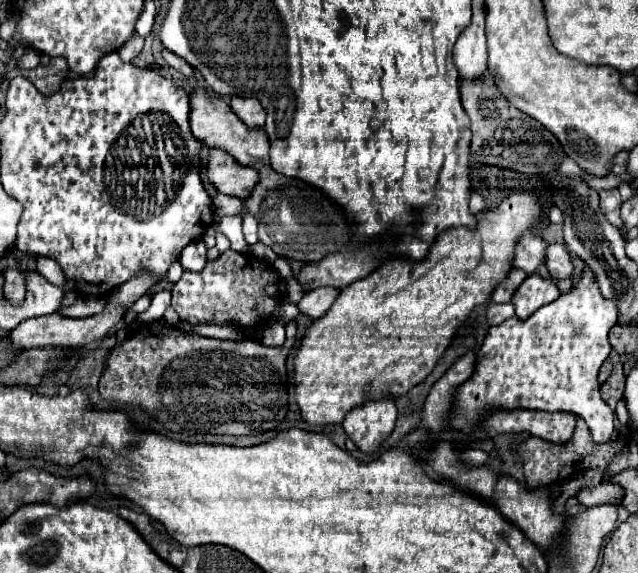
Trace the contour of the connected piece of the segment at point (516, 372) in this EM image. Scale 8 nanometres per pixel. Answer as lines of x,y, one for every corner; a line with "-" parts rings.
587,266
581,282
569,294
573,294
573,302
557,298
557,302
541,306
527,320
513,316
489,328
477,352
473,378
457,386
457,394
453,394
457,406
453,418
449,418
453,428
467,436
481,434
477,422
489,410
561,410
585,418
593,442
609,442
615,430
615,414
599,396
597,370
611,352
609,330
617,324
617,308
601,296

